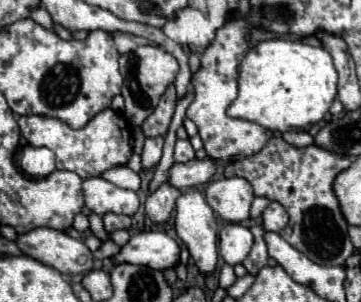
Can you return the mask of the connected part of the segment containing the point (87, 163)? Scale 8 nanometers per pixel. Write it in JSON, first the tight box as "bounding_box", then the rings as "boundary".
{"bounding_box":[18,107,132,179],"boundary":[[[110,107],[100,111],[80,129],[72,129],[64,121],[60,121],[56,117],[46,117],[46,115],[22,115],[22,117],[18,117],[18,125],[30,145],[48,147],[54,151],[56,169],[74,171],[82,179],[96,177],[96,175],[104,173],[106,169],[112,169],[118,165],[126,165],[126,161],[132,155],[132,147],[130,147],[132,127],[118,111],[114,111]]]}

